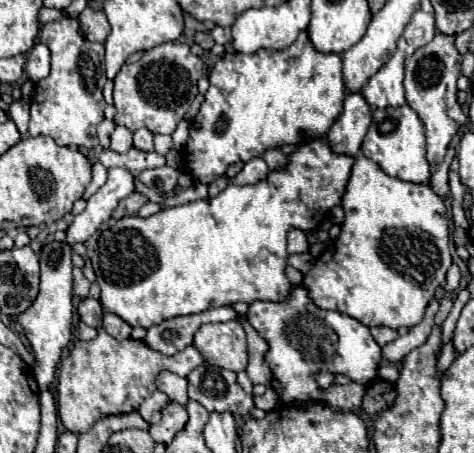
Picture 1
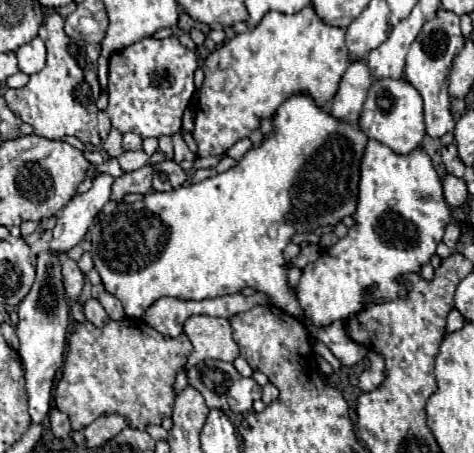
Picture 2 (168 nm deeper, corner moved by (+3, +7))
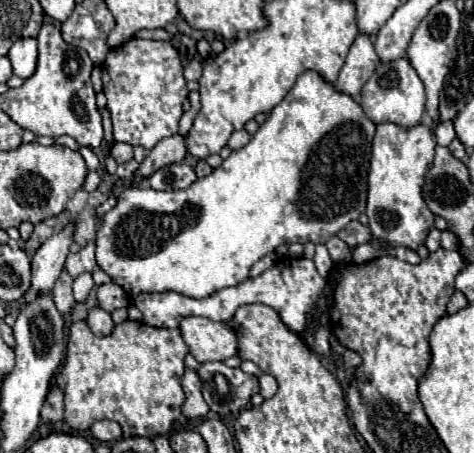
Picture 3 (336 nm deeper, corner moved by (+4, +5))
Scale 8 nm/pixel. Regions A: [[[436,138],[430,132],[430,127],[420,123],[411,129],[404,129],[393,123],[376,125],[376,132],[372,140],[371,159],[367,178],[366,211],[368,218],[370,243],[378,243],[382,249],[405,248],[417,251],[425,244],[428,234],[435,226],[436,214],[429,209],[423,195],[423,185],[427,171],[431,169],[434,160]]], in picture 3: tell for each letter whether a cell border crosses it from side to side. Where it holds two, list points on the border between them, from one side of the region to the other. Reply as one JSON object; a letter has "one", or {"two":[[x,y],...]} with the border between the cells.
{"A":"one"}

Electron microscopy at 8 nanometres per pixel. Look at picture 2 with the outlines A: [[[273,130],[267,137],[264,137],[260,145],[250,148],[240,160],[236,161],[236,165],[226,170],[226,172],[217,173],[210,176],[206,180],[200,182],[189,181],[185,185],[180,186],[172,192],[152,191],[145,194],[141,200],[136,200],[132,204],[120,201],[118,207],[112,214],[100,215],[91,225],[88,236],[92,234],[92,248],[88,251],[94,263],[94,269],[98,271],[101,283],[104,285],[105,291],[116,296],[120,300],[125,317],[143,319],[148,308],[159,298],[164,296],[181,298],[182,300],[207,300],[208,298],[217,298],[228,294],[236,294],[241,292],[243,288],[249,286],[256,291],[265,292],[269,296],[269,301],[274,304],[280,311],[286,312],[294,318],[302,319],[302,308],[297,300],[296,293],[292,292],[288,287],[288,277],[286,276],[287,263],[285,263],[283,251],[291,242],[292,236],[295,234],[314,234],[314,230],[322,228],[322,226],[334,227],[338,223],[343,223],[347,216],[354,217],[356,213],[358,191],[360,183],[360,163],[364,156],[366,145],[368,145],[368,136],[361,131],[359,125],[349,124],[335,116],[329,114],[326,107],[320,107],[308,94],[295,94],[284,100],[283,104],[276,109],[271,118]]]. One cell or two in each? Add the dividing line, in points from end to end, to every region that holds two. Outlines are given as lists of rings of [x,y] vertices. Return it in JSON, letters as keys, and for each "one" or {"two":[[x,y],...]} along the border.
{"A":"one"}

